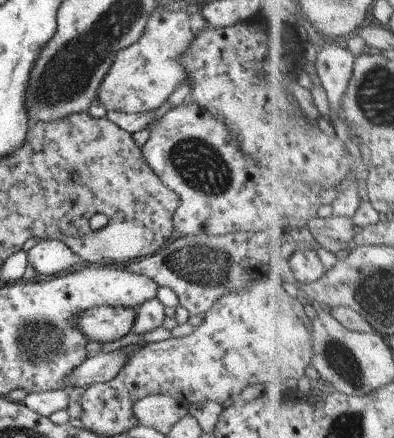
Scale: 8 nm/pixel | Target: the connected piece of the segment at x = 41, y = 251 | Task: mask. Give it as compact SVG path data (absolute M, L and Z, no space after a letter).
M42 238L27 253L27 264L36 272L36 278L60 275L82 264L59 240Z

